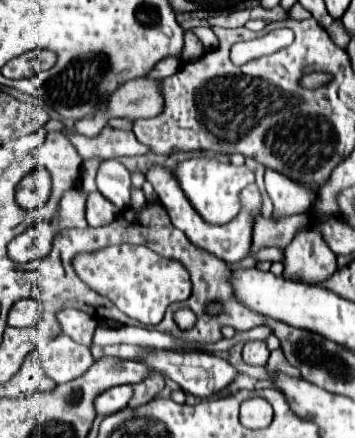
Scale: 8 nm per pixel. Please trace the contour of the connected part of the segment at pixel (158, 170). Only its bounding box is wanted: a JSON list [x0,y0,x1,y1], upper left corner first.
[146,166,262,262]

